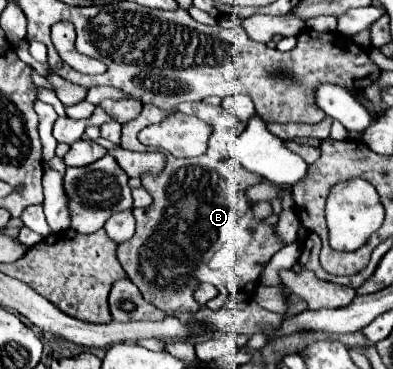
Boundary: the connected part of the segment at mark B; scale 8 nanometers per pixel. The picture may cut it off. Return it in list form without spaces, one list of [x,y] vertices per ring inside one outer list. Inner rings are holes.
[[[183,102],[179,110],[187,116],[201,118],[211,126],[211,138],[209,138],[209,148],[203,156],[199,158],[187,158],[187,160],[175,160],[173,156],[167,156],[167,166],[159,176],[143,176],[141,186],[151,194],[153,202],[147,208],[135,208],[133,216],[137,222],[135,236],[127,242],[123,242],[117,248],[117,258],[121,266],[127,272],[127,278],[141,290],[143,298],[157,306],[159,310],[169,310],[169,312],[189,312],[195,314],[201,306],[195,302],[193,292],[199,284],[213,284],[219,294],[209,300],[209,308],[217,310],[227,304],[229,297],[234,297],[239,301],[250,301],[257,288],[257,278],[263,270],[263,266],[271,260],[271,256],[281,250],[281,242],[277,240],[273,226],[265,226],[259,220],[253,218],[251,214],[251,204],[245,198],[245,188],[255,184],[261,176],[249,174],[237,160],[229,158],[227,154],[227,136],[239,136],[245,130],[245,122],[233,118],[227,114],[221,106],[209,106],[205,102]],[[223,250],[231,250],[236,255],[231,266],[219,258]]]

